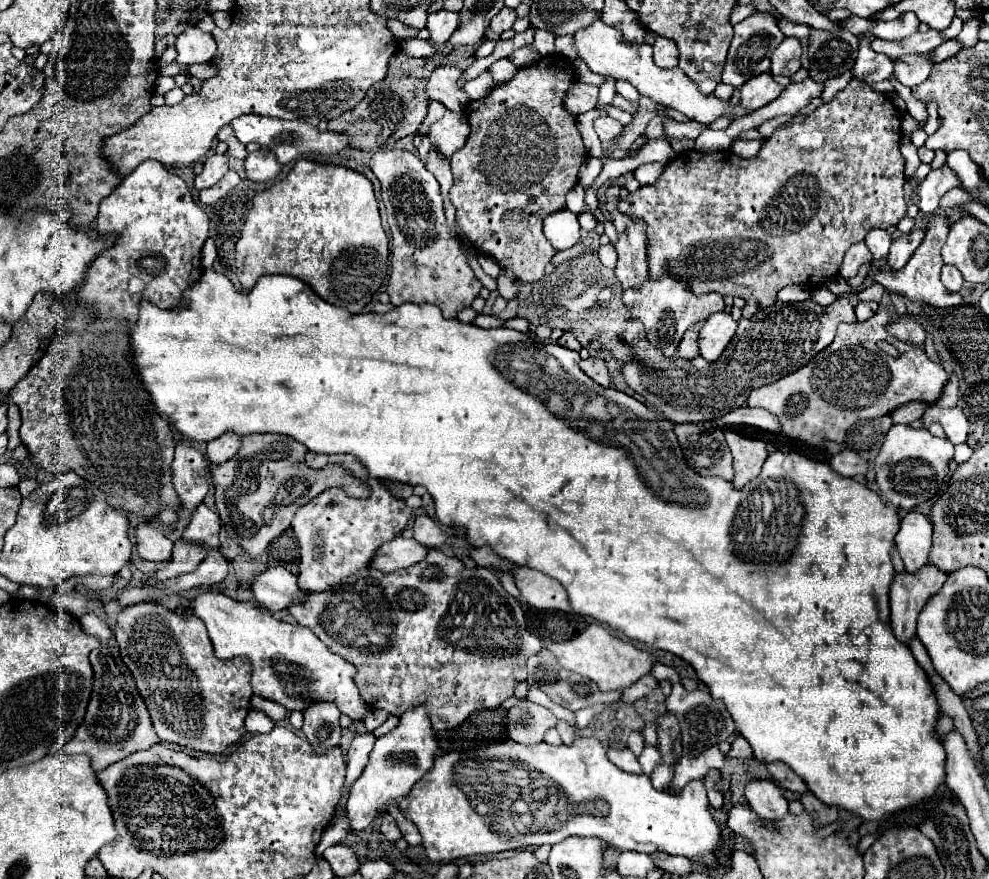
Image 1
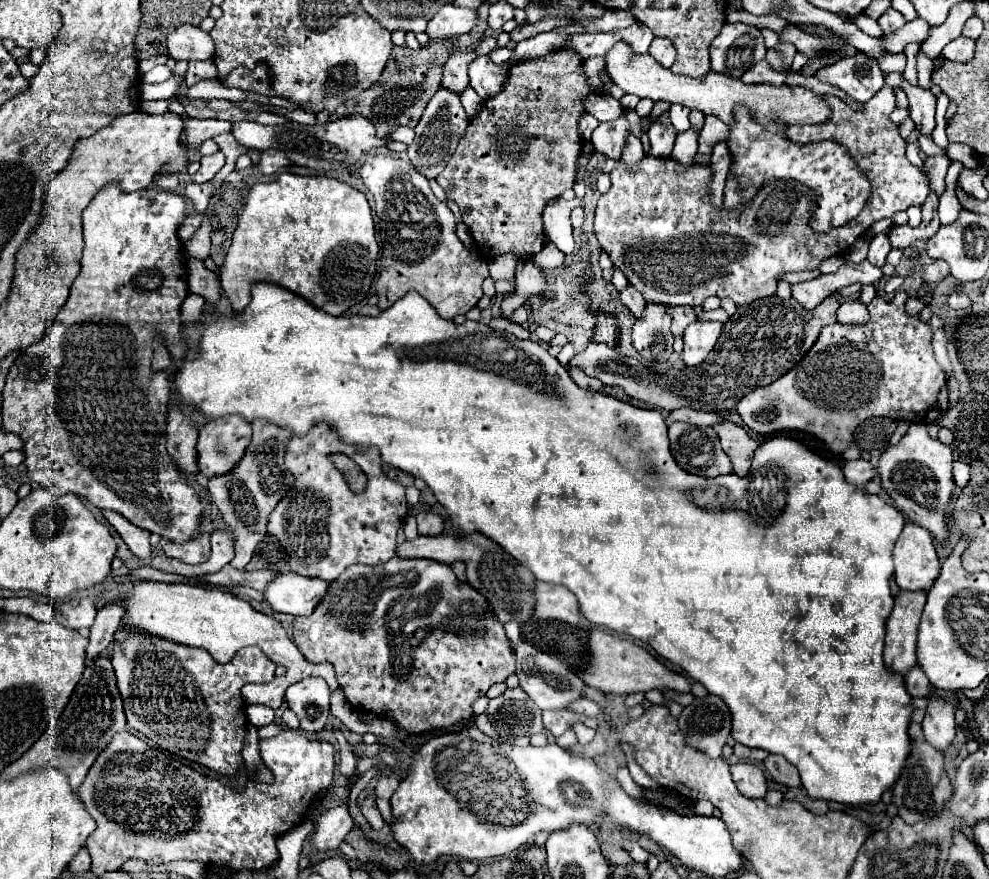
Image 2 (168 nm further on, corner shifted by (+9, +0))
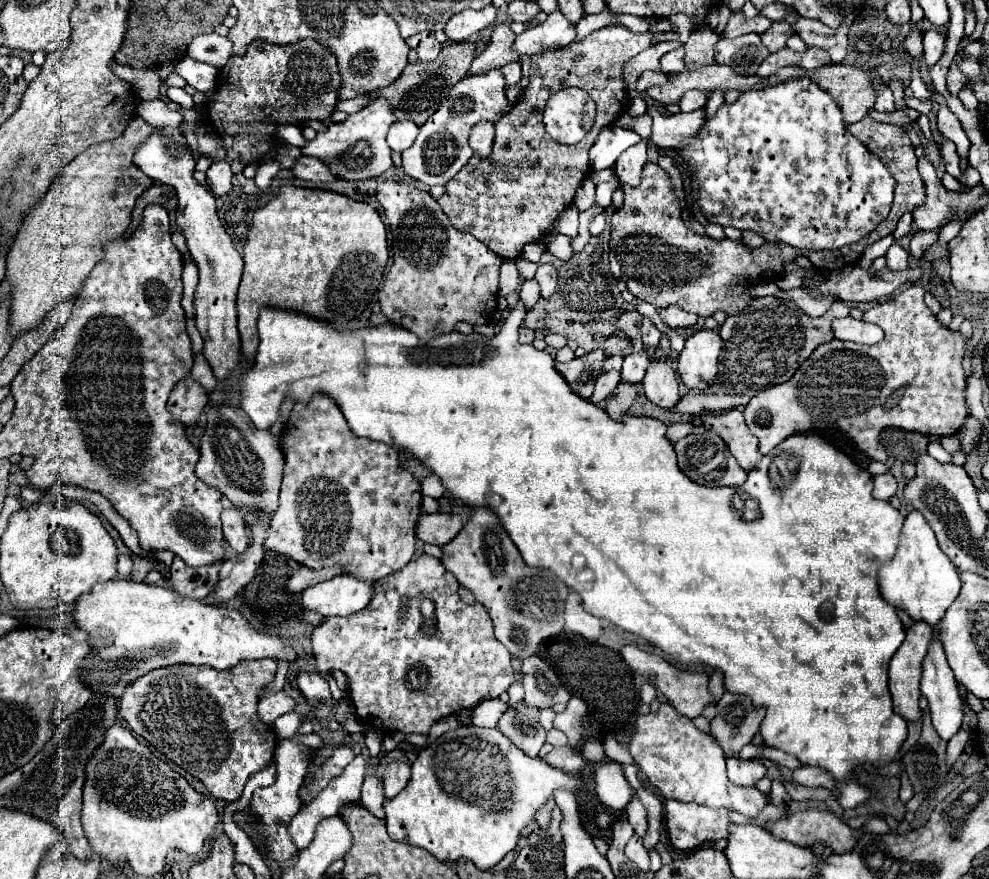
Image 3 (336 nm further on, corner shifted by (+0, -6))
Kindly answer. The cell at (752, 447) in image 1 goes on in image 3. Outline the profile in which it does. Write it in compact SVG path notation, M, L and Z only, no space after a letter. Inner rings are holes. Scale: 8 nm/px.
M728 410L728 412L722 412L722 414L702 412L700 420L702 420L704 428L720 434L720 438L730 448L732 456L738 460L738 464L746 472L756 468L762 454L758 452L758 440L748 430L748 426L744 422L744 414L740 410Z

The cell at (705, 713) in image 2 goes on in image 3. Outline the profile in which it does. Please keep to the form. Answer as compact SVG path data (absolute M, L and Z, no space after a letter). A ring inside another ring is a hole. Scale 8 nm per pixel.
M724 692L716 704L718 716L710 722L712 736L724 748L724 752L740 752L756 736L764 710L754 708L752 700L740 694Z

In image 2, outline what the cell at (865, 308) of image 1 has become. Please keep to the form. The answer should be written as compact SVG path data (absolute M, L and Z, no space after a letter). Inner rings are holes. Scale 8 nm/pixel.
M851 298L851 300L843 302L837 310L837 320L841 324L865 324L869 320L867 304L863 304L857 298Z

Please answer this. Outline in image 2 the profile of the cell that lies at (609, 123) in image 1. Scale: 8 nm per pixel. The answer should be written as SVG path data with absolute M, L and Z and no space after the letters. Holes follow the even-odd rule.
M624 109L619 120L613 122L603 122L593 130L593 146L597 152L607 154L609 158L619 158L621 148L625 144L625 136L630 133L629 124L627 124L626 115L628 110Z

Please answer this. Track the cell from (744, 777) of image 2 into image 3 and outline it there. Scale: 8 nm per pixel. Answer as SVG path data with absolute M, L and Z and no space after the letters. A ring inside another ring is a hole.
M728 754L728 778L738 786L754 786L764 774L766 768L760 760L742 760L740 754Z

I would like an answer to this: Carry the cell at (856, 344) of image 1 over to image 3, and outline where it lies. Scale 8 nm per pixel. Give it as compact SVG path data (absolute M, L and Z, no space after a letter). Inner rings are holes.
M910 286L902 294L894 296L890 302L874 304L864 312L864 320L878 324L884 330L884 338L874 346L864 346L856 342L830 340L818 346L812 356L796 370L796 374L778 386L758 392L746 406L744 416L750 432L760 440L760 454L768 454L782 440L802 434L802 432L822 432L838 430L848 434L858 450L862 450L872 460L886 462L888 454L882 448L880 432L884 428L898 428L908 432L928 432L932 436L956 434L964 420L970 414L966 406L966 374L962 368L962 358L966 352L966 338L960 332L944 328L930 308L924 304L924 290L920 286ZM890 398L896 398L896 404L888 404Z

